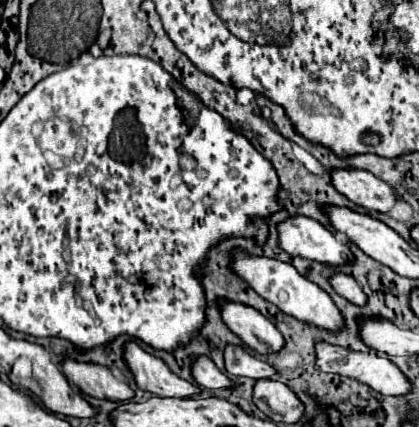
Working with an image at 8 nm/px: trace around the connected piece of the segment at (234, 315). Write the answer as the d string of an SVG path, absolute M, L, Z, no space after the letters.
M217 299L217 305L223 323L257 353L275 353L283 347L283 335L255 307L245 307L245 303L229 303L229 299Z

